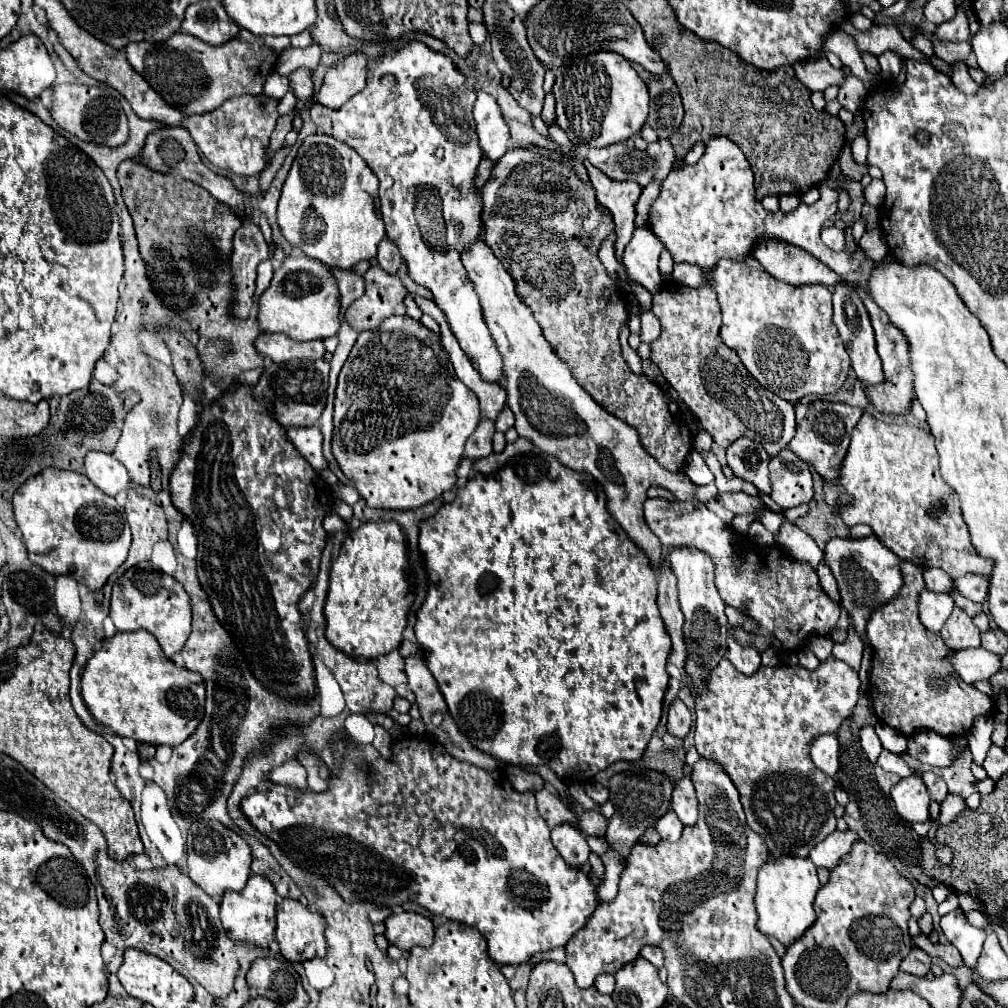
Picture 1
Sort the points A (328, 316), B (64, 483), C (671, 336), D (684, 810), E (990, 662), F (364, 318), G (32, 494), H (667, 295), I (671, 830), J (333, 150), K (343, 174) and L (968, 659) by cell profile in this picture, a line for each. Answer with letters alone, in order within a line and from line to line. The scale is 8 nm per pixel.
A
B G
C H
D
E L
F
I
J K

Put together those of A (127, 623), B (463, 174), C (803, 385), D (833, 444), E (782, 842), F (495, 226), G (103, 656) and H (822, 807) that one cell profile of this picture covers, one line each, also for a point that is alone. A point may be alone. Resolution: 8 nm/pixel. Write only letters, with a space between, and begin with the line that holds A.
A
B
C
D
E H
F
G

